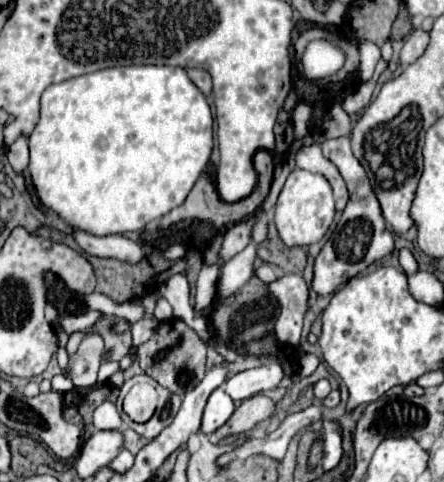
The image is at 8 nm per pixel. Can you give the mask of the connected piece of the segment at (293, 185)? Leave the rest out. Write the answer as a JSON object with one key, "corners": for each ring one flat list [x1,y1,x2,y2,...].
{"corners":[[295,168,275,204,275,226,287,246,309,246,323,238,335,216,335,198,327,180,319,174]]}

